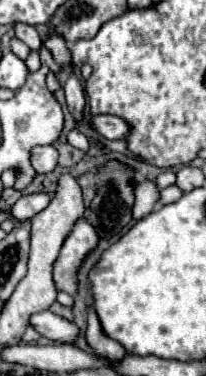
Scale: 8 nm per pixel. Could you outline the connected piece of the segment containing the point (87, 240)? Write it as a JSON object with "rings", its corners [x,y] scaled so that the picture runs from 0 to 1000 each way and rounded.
{"rings":[[[383,582],[364,593],[354,614],[335,620],[335,630],[316,636],[306,662],[296,662],[267,715],[257,715],[257,742],[267,742],[277,774],[374,785],[374,769],[383,769],[374,721],[403,705],[413,684],[471,657],[471,646],[481,646],[481,630],[451,614],[451,604],[432,604],[432,593],[413,593],[413,582]]]}

